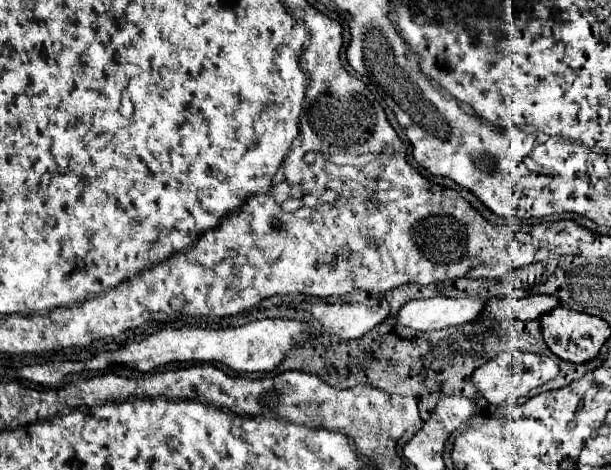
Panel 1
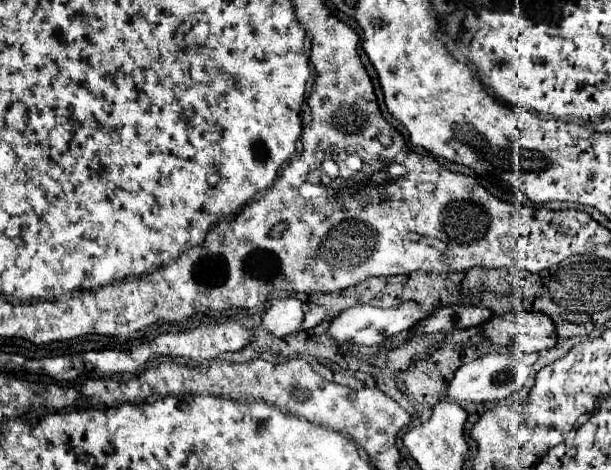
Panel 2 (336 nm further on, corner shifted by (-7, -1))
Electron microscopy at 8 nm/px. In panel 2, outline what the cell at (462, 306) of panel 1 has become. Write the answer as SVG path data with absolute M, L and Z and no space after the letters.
M407 301L407 303L403 303L399 307L391 307L391 309L379 309L373 305L353 305L353 307L341 311L335 319L331 319L327 333L339 343L355 343L355 345L371 347L371 345L381 345L391 335L411 329L425 317L427 317L427 313L415 301Z

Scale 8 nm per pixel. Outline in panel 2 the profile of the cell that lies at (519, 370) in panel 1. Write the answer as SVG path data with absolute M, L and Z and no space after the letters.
M491 353L483 355L471 363L461 365L453 379L447 383L447 399L453 403L461 401L473 401L473 403L483 403L483 401L499 401L509 397L511 393L517 393L529 379L531 367L537 361L537 353Z

